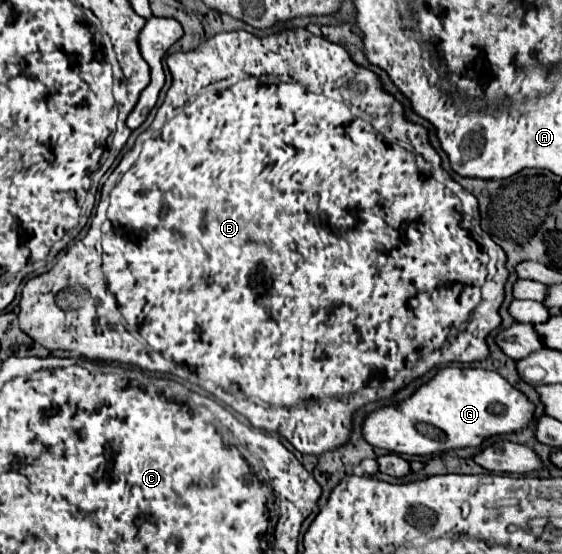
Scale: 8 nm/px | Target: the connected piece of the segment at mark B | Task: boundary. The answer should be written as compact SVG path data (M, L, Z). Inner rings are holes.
M299 28L299 30L285 30L285 32L279 32L279 34L273 34L273 36L265 36L265 38L259 38L259 36L253 36L253 34L249 34L249 32L245 32L245 30L237 30L237 32L223 32L223 34L217 34L217 36L213 36L213 38L211 38L211 40L207 40L207 42L205 42L205 44L203 44L203 46L201 46L201 48L195 48L195 50L191 50L191 52L177 52L177 54L171 54L171 56L169 56L169 58L167 58L167 66L169 66L169 70L171 70L171 76L173 76L173 84L171 84L171 88L169 88L169 92L167 92L167 96L165 96L165 100L163 100L163 104L161 104L161 106L159 106L159 108L157 108L157 114L155 114L155 120L153 120L153 124L151 124L151 126L149 126L149 128L147 128L147 130L145 130L145 132L143 132L143 134L141 134L141 136L139 136L139 138L137 138L137 139L136 139L136 141L135 141L135 144L134 144L134 146L133 146L133 148L132 148L132 149L131 149L131 150L130 150L130 151L128 151L128 152L127 152L127 153L126 153L126 154L125 154L125 155L123 155L123 157L122 157L122 158L121 158L121 160L120 160L120 163L119 163L119 164L118 164L118 165L117 165L117 167L116 167L116 168L115 168L115 170L114 170L114 171L113 171L113 172L112 172L112 173L111 173L111 175L110 175L110 176L109 176L109 178L108 178L108 180L106 180L106 182L105 182L105 183L104 183L104 184L103 184L103 186L102 186L102 188L101 188L101 198L100 198L100 201L99 201L99 203L98 203L98 206L97 206L97 209L96 209L96 213L95 213L95 215L94 215L94 216L93 216L93 218L92 218L92 220L91 220L91 228L90 228L90 229L89 229L89 231L88 231L88 232L87 232L87 236L85 236L85 238L83 238L83 240L79 240L79 242L75 242L75 244L73 244L73 246L71 246L71 248L69 248L69 250L67 250L67 252L65 252L65 256L61 256L61 258L59 258L59 262L57 262L57 264L55 264L55 266L53 266L53 268L51 268L51 270L49 270L49 272L45 272L45 274L39 274L39 276L33 276L33 278L29 278L29 280L27 280L27 284L25 284L25 286L23 286L23 292L21 292L21 302L19 302L19 308L21 308L21 310L19 310L19 326L21 326L21 330L23 330L23 332L25 332L25 334L27 334L27 336L31 336L31 338L33 338L33 340L35 340L35 342L37 342L37 344L41 344L41 346L45 346L45 348L47 348L47 350L49 350L49 352L55 352L55 350L61 350L61 352L73 352L73 354L77 354L77 356L85 356L85 358L89 358L89 360L99 360L99 362L119 362L119 364L127 364L127 366L139 366L139 368L141 368L141 370L147 370L147 372L161 372L161 374L173 374L173 376L179 376L179 378L183 378L183 380L189 380L189 382L191 382L191 384L197 384L197 386L201 386L201 388L203 388L203 390L207 390L207 392L209 392L209 394L213 394L213 396L215 396L215 398L219 398L219 400L221 400L221 402L225 402L225 404L227 404L227 406L231 406L231 408L233 408L233 410L235 410L235 412L239 412L239 414L243 414L243 416L245 416L245 418L247 418L247 420L249 420L249 422L251 422L251 424L253 424L253 426L255 426L255 428L261 428L261 430L267 430L267 432L277 432L277 434L279 434L279 436L283 436L283 438L285 438L285 440L287 440L287 442L291 442L291 444L293 444L293 446L295 446L295 448L297 448L297 450L299 450L299 452L301 452L301 454L313 454L313 456L321 456L321 454L323 454L323 452L331 452L331 450L337 450L337 448L341 448L341 446L345 446L345 444L347 444L347 442L349 442L349 438L351 438L351 430L353 430L353 416L355 416L355 414L357 414L357 410L361 410L361 408L363 408L363 406L365 406L365 404L369 404L369 402L377 402L377 400L385 400L385 398L391 398L391 396L393 396L393 394L397 394L397 392L399 392L399 390L401 390L401 388L403 388L403 386L405 386L405 380L403 380L403 382L393 382L393 380L395 380L395 376L397 376L397 374L401 374L401 372L417 372L417 378L421 378L421 376L423 376L423 374L425 374L425 372L429 372L429 370L431 370L431 368L435 368L435 366L443 366L443 364L447 364L447 362L475 362L475 360L487 360L487 358L489 358L489 356L491 356L491 350L489 350L489 346L487 346L487 340L485 340L485 338L487 338L487 336L489 336L489 332L493 332L493 330L495 330L495 328L497 328L497 326L501 326L501 316L499 316L499 308L501 308L501 304L503 304L503 301L504 301L504 296L505 296L505 289L504 289L504 288L505 288L505 282L507 282L507 278L509 278L509 272L507 272L507 268L505 268L505 262L507 262L507 257L506 257L506 254L505 254L505 252L503 252L503 248L501 248L501 246L497 246L497 244L495 244L495 242L493 242L493 240L491 240L491 236L487 236L487 234L481 234L481 232L477 232L477 234L479 234L479 236L481 236L481 238L483 238L483 244L485 244L485 246L487 246L487 252L489 252L489 256L487 256L487 252L483 252L483 248L481 248L481 246L479 246L479 244L477 244L477 242L475 242L475 240L473 240L473 236L471 236L471 216L467 216L467 228L465 228L465 224L463 224L463 212L461 212L461 202L459 202L459 198L457 198L457 196L455 196L455 194L453 194L453 192L457 192L457 194L471 194L471 192L467 192L467 190L465 190L465 188L463 188L463 186L461 186L461 184L457 184L457 182L455 182L455 180L453 180L453 178L451 178L451 176L449 176L449 172L445 172L445 170L443 170L443 168L429 168L429 166L427 166L427 164L429 164L429 162L441 162L441 160L439 160L439 156L437 156L437 154L435 154L435 152L433 152L433 150L431 150L431 144L429 144L429 136L427 136L427 130L425 130L425 128L423 128L423 126L419 126L419 124L413 124L413 122L409 122L409 120L405 120L405 114L403 114L403 104L401 104L401 102L397 102L397 100L395 100L395 98L393 98L393 96L391 96L391 94L389 94L389 92L385 92L385 88L383 88L383 84L381 84L381 78L379 78L379 76L377 76L377 74L375 74L375 72L373 72L373 70L369 70L369 68L363 68L363 66L357 66L357 64L355 64L355 62L353 62L353 60L351 60L351 56L349 56L349 52L347 52L347 50L345 50L345 48L343 48L343 46L339 46L339 44L333 44L333 42L329 42L329 40L327 40L327 38L317 38L317 36L313 36L313 34L311 34L311 32L309 32L309 30L301 30L301 28ZM323 90L325 90L325 92L337 92L337 96L345 96L345 100L349 100L349 104L345 104L345 102L343 102L343 100L337 100L337 98L331 98L331 96L327 96L327 94L323 94ZM377 118L383 118L383 120L381 120L381 126L383 126L383 128L385 128L385 136L387 136L387 138L389 138L389 140L397 140L397 142L389 142L389 140L387 140L387 138L385 138L385 136L383 136L383 134L381 134L381 132L379 132L379 130L375 130L375 126L373 126L373 124L375 124L375 122L377 122ZM437 350L439 350L439 352L441 352L441 356L443 356L443 358L441 358L441 360L439 360L439 362L427 362L427 364L425 364L425 362L423 362L423 358L425 358L425 356L429 356L429 354L433 354L433 352L437 352Z

